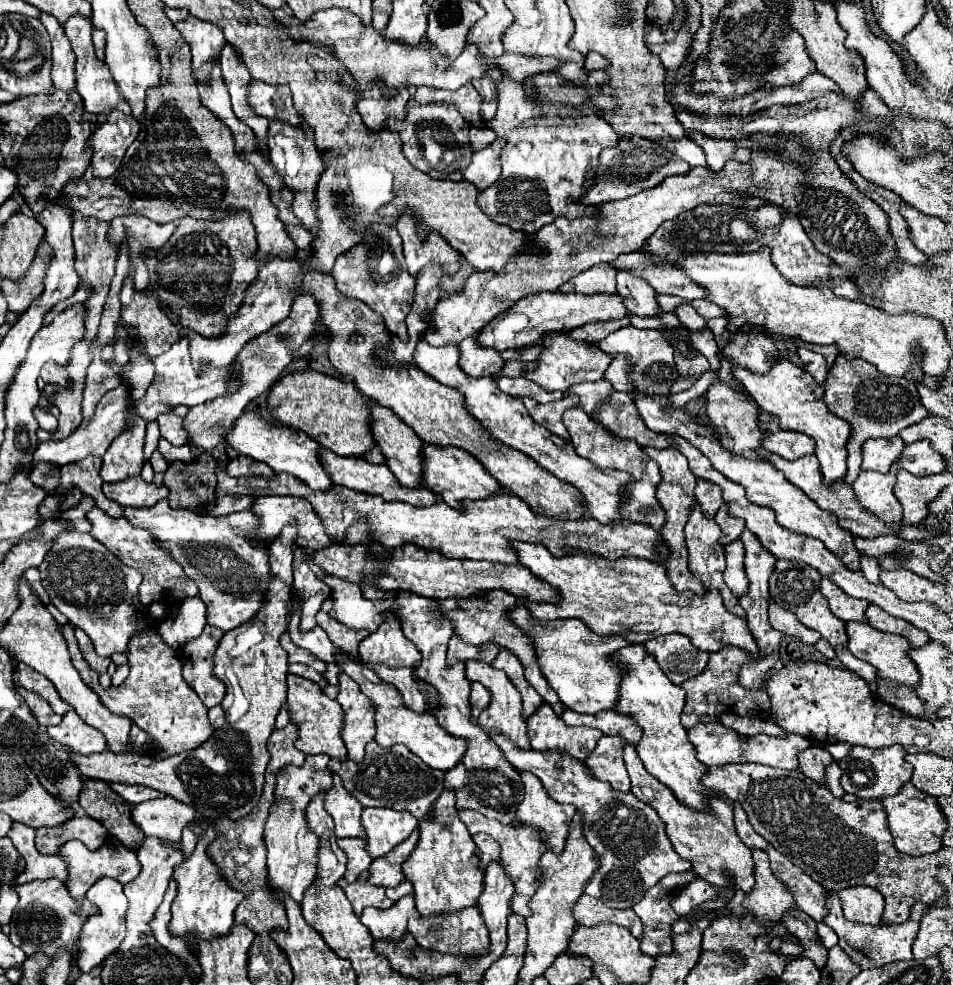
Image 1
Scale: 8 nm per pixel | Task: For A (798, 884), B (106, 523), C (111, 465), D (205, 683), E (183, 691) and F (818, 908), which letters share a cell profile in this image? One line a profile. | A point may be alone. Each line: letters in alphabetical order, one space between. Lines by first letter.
A F
B
C
D
E

